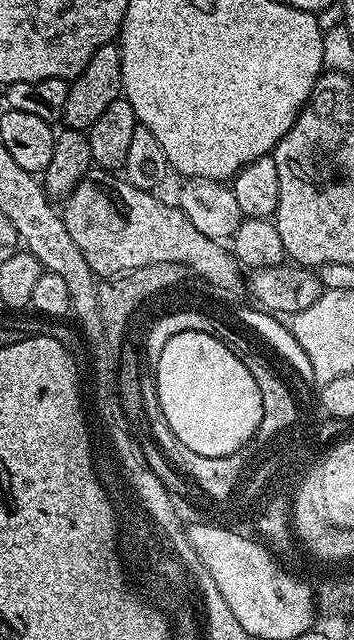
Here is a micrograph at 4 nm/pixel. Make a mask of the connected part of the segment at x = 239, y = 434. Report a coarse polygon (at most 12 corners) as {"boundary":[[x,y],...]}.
{"boundary":[[179,330],[155,373],[172,433],[238,453],[262,417],[242,356]]}

